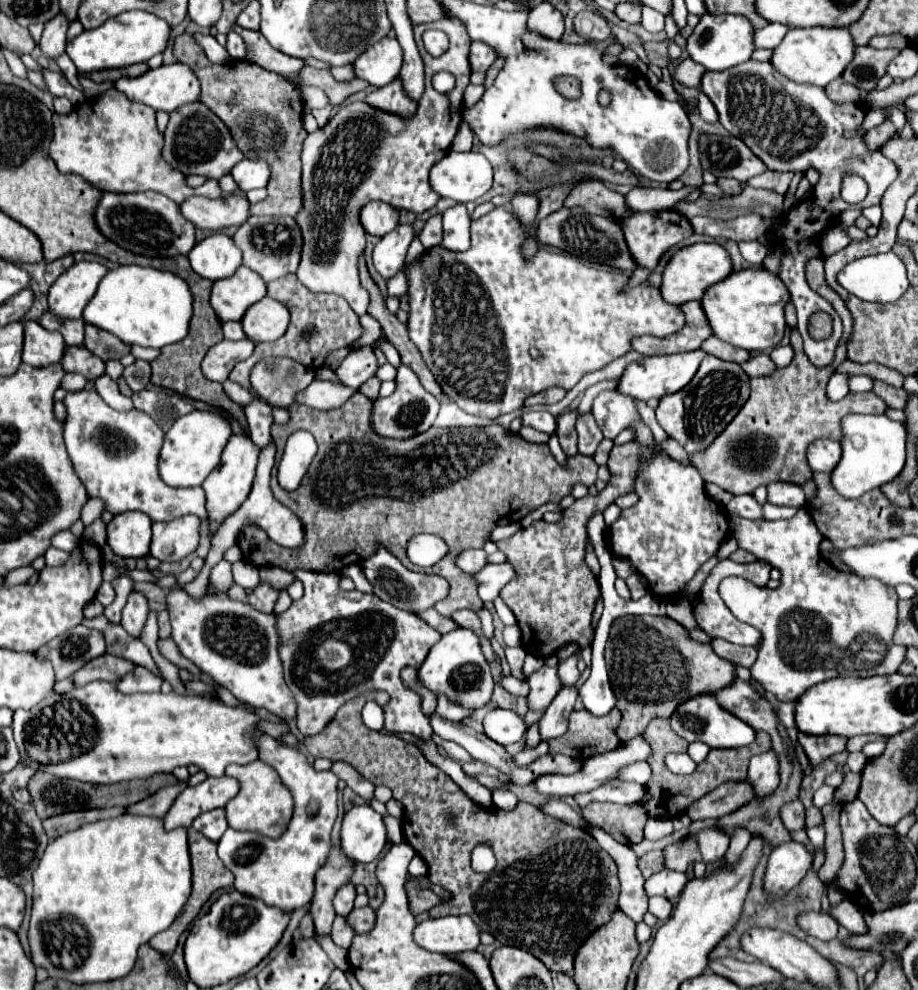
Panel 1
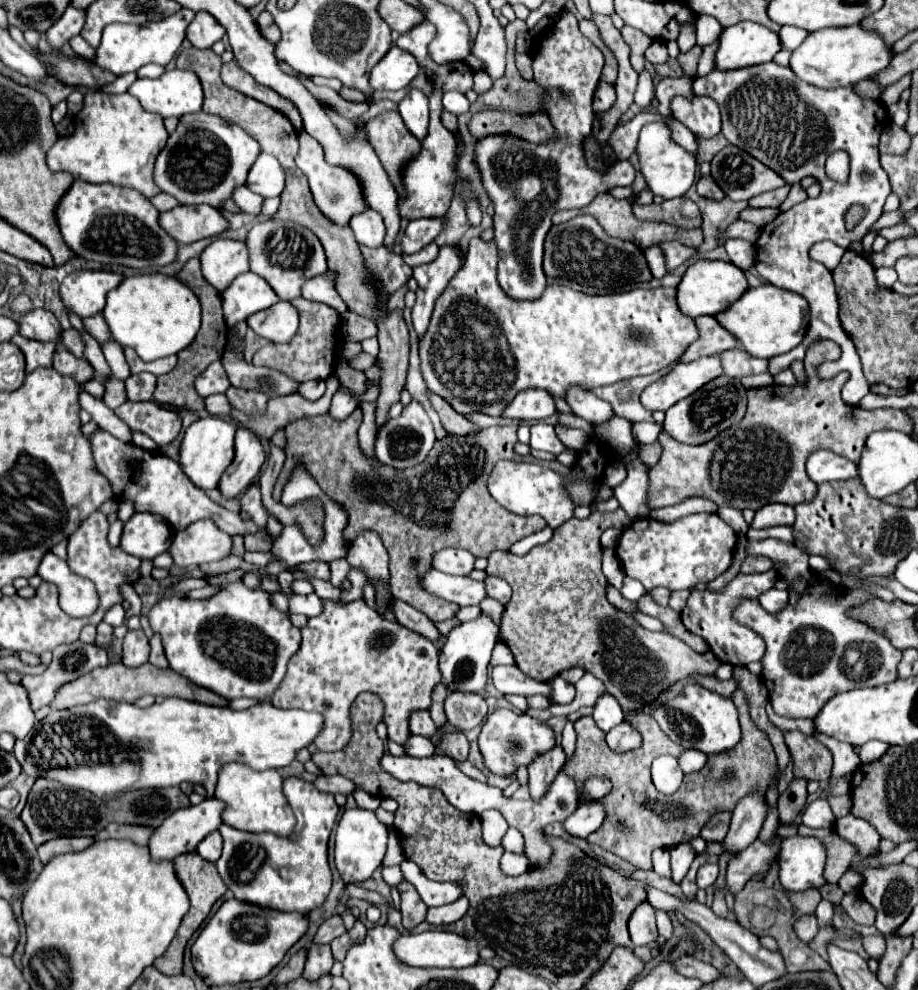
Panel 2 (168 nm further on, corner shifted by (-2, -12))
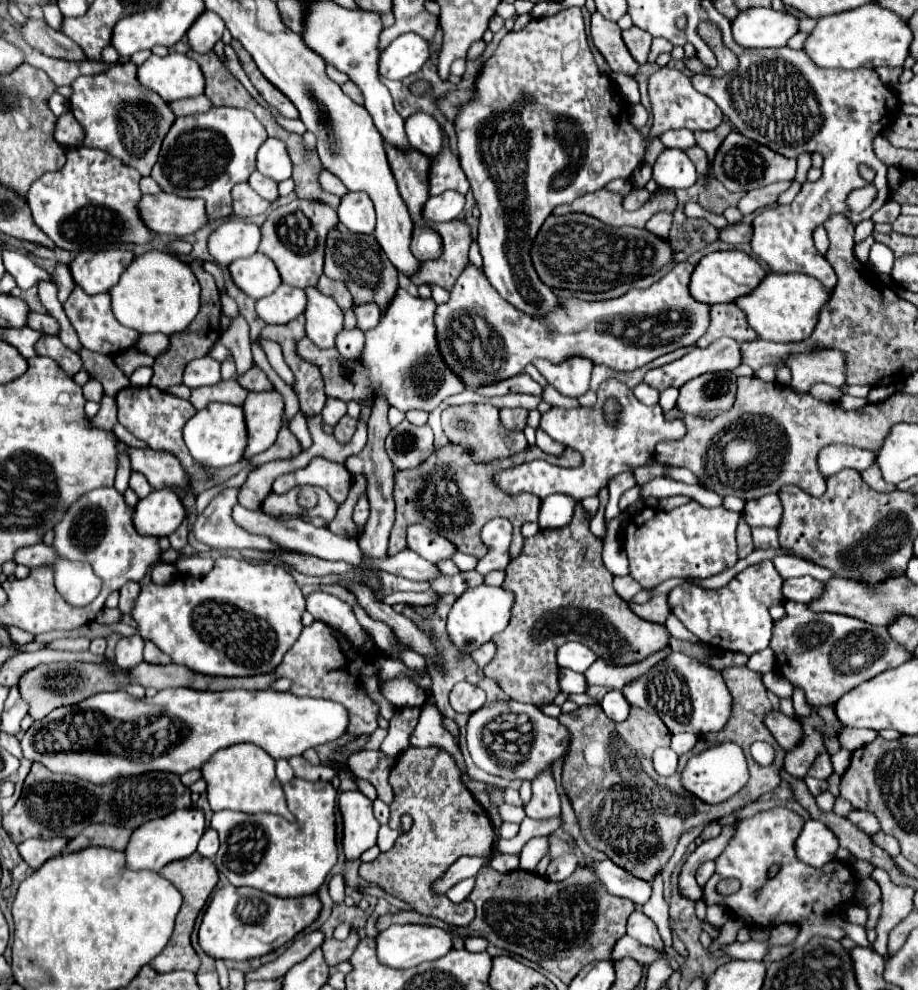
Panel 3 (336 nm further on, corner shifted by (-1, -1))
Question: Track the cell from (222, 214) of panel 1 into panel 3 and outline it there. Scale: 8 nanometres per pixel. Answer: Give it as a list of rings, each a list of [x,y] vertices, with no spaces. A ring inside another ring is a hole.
[[[167,193],[143,195],[137,203],[137,211],[145,227],[157,235],[185,237],[207,225],[203,201],[199,199],[181,199]]]

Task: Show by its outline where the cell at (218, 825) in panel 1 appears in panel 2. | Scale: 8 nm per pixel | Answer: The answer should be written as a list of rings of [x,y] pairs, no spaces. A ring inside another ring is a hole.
[[[210,832],[200,844],[198,844],[198,854],[204,856],[206,860],[210,862],[216,862],[220,858],[220,852],[222,852],[222,836],[220,832]]]

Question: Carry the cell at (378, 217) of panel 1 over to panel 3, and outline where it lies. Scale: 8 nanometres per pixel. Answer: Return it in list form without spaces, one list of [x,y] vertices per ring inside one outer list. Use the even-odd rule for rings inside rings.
[[[345,193],[337,207],[337,215],[353,233],[371,235],[375,229],[375,209],[367,193]]]

